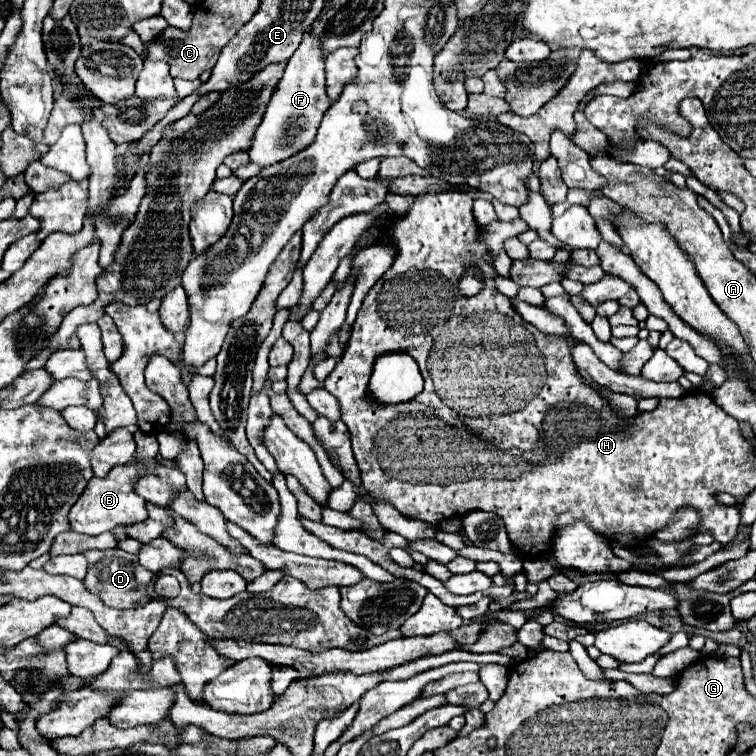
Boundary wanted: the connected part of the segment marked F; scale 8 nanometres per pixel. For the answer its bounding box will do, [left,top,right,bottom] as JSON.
[248,32,332,168]

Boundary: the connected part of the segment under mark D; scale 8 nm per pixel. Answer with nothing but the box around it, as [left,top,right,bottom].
[84,548,154,608]

